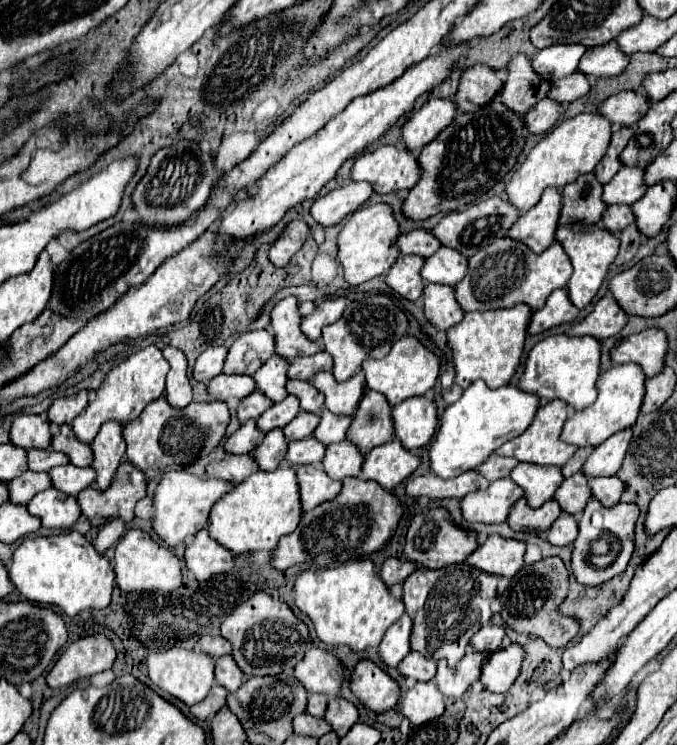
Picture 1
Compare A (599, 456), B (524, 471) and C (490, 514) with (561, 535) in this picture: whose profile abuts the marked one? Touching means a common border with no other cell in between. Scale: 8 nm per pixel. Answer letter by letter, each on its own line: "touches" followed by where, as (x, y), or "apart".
A: apart
B: apart
C: apart

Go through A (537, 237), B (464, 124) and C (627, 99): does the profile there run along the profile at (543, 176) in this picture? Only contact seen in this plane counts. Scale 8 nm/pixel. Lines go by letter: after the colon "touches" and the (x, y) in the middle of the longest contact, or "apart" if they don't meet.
A: touches (540, 198)
B: touches (513, 171)
C: touches (605, 118)

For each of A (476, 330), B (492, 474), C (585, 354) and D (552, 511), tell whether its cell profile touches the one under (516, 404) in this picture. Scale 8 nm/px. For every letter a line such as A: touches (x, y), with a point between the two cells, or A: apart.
A: touches (486, 384)
B: touches (485, 460)
C: touches (531, 392)
D: apart

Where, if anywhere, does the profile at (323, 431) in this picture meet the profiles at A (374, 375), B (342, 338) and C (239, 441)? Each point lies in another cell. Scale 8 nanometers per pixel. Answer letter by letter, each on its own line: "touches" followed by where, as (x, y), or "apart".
A: apart
B: apart
C: apart

